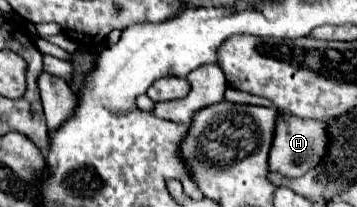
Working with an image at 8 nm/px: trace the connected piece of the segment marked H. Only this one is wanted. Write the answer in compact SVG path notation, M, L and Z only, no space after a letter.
M284 114L278 122L278 132L270 150L270 172L276 172L284 178L300 178L310 168L314 168L314 164L318 164L322 150L326 150L326 130L322 128L320 120L304 120L292 114Z

